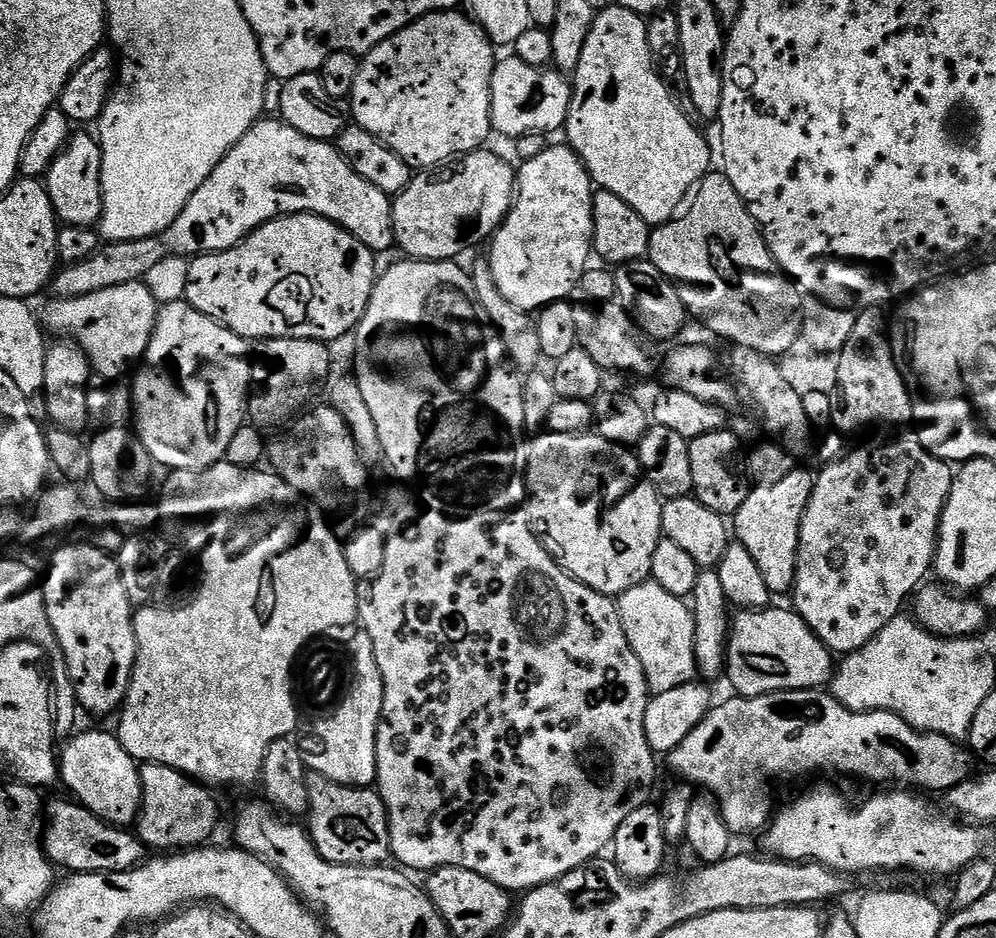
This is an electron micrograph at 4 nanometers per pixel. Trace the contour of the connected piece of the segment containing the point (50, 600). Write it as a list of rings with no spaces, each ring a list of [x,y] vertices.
[[[91,542],[68,544],[53,558],[48,577],[43,577],[42,587],[48,625],[56,636],[58,651],[68,663],[68,673],[76,688],[77,705],[96,716],[108,716],[112,711],[113,715],[124,703],[124,695],[132,681],[132,668],[136,664],[136,631],[132,625],[134,607],[127,596],[119,563]]]

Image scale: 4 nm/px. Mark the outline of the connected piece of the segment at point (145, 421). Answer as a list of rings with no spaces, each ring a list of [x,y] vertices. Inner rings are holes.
[[[187,299],[163,305],[156,313],[154,334],[142,367],[135,373],[136,381],[130,384],[134,431],[140,437],[142,446],[146,446],[152,461],[167,470],[182,472],[212,468],[221,463],[228,455],[234,434],[245,427],[249,415],[250,389],[254,384],[253,365],[249,341],[243,336],[234,334],[218,321],[202,314]]]

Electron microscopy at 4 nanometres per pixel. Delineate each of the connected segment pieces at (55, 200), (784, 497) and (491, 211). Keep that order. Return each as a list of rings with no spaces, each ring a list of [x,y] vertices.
[[[80,132],[69,139],[65,149],[48,167],[46,187],[48,197],[54,206],[57,217],[65,225],[73,228],[90,228],[100,223],[104,213],[104,195],[102,194],[102,154],[95,135],[87,136]]]
[[[767,442],[761,448],[756,448],[750,452],[750,480],[751,488],[746,498],[742,502],[740,509],[734,514],[734,536],[746,550],[750,550],[750,558],[758,562],[758,571],[762,574],[766,586],[773,594],[791,593],[796,582],[796,559],[800,549],[800,527],[806,506],[812,497],[813,477],[808,477],[808,472],[800,468],[801,461],[789,452],[785,452],[775,443]]]
[[[488,151],[469,152],[443,170],[430,175],[415,175],[403,194],[395,197],[392,205],[395,245],[398,248],[401,247],[407,257],[415,260],[455,261],[459,252],[464,252],[467,248],[482,243],[484,239],[485,243],[496,235],[500,225],[508,217],[512,203],[516,201],[518,172],[515,167],[511,168],[502,157],[495,156],[494,153]]]

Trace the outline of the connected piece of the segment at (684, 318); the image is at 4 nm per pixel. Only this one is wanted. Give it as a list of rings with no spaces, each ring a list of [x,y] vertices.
[[[645,258],[619,265],[614,275],[616,277],[616,300],[620,307],[627,310],[632,321],[649,341],[672,340],[683,330],[684,323],[689,323],[688,310],[678,294],[676,285],[667,280],[651,260]]]

